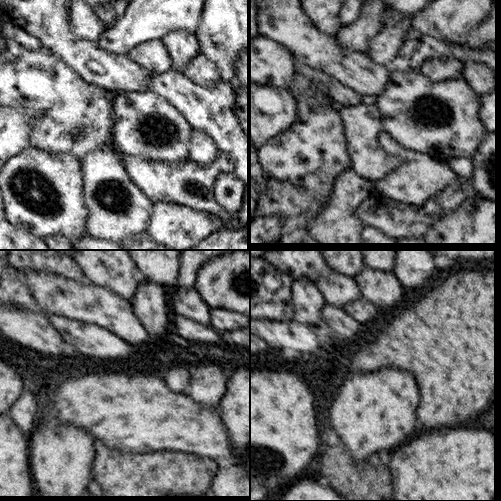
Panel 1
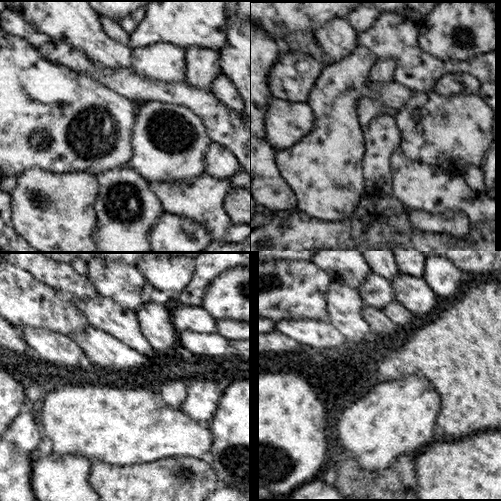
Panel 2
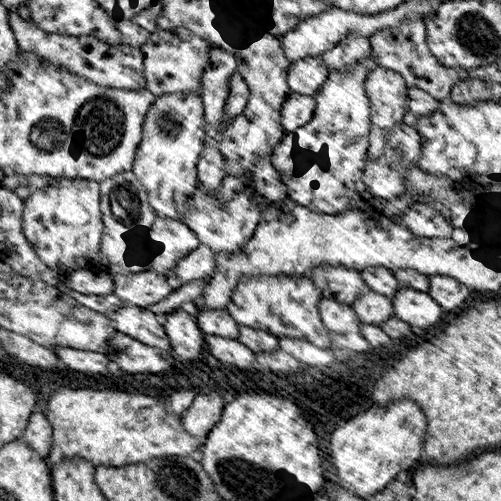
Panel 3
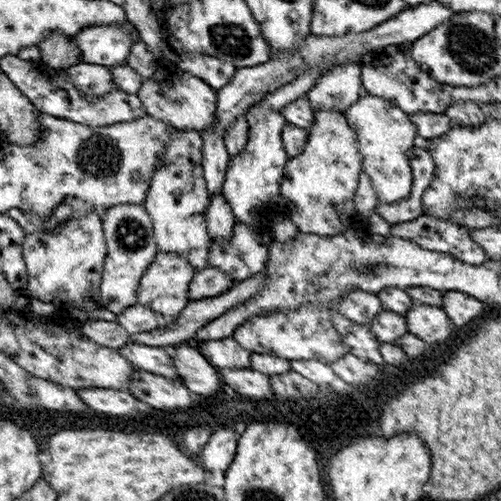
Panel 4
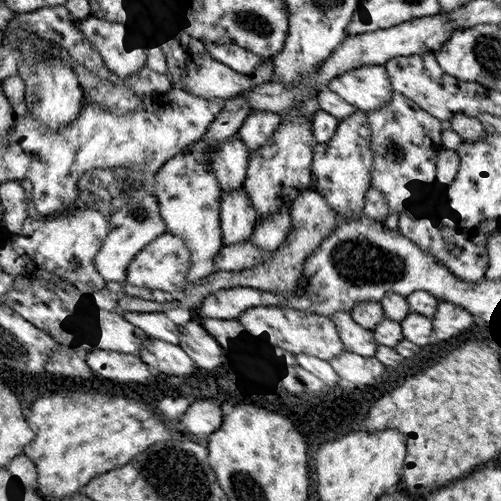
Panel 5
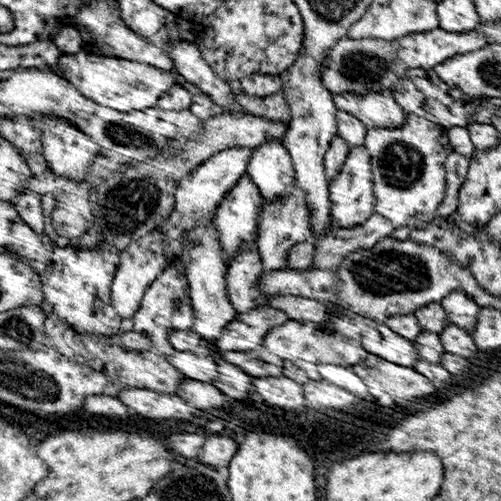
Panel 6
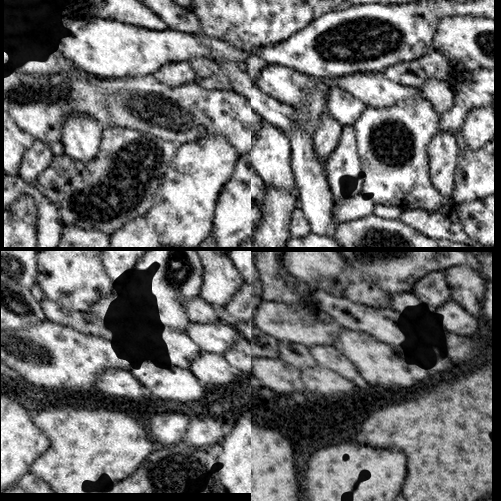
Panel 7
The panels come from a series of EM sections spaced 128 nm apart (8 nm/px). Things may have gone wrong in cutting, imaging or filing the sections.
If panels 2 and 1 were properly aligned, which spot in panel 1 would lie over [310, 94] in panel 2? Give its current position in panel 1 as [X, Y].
[297, 81]

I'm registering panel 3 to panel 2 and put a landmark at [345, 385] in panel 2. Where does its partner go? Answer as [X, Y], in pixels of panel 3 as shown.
[335, 399]

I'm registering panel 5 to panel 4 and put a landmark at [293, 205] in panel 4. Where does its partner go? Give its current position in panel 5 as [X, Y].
[310, 180]

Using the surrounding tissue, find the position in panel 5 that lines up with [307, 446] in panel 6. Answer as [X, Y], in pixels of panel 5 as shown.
[297, 432]

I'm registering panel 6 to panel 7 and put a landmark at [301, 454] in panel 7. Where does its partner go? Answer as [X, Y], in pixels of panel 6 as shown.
[318, 474]

